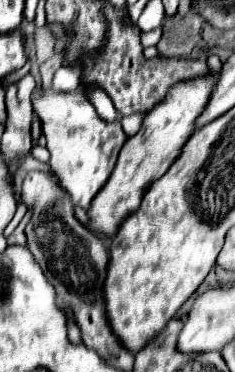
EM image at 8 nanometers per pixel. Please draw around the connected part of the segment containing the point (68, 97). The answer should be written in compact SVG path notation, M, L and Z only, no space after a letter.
M34 91L32 105L42 121L42 131L48 141L46 147L50 151L50 165L56 179L70 193L76 205L88 209L90 201L102 189L116 163L120 151L120 133L124 133L120 121L108 123L100 119L94 105L83 92Z

